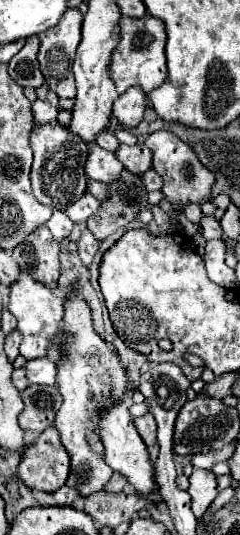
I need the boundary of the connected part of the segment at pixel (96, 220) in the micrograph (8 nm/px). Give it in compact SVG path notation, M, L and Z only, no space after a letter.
M126 168L120 178L106 184L106 188L108 196L100 200L100 210L86 220L86 226L98 240L126 228L144 208L148 208L148 190L144 180Z

